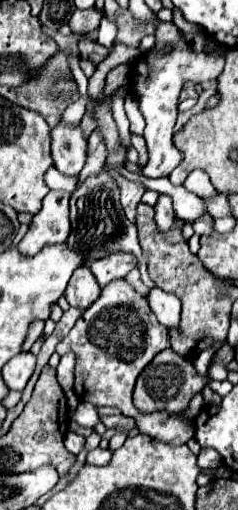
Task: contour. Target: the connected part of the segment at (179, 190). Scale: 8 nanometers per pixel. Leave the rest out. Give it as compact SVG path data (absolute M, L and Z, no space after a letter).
M124 167L120 169L120 172L127 179L143 184L145 188L151 188L151 190L157 190L159 194L171 196L171 198L173 198L175 214L177 214L179 218L191 222L191 220L203 216L203 212L205 212L205 200L199 198L199 196L193 194L193 192L187 192L185 186L173 186L167 178L143 180L143 174L130 172Z

